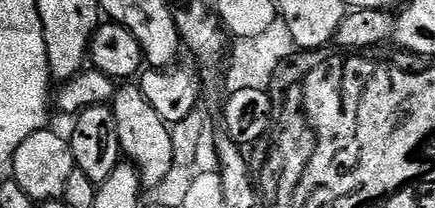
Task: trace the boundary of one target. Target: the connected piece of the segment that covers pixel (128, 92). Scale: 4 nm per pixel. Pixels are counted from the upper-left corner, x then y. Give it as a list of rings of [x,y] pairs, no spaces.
[[[126,84],[117,91],[112,103],[116,116],[116,132],[120,132],[120,144],[123,155],[138,167],[142,175],[143,187],[158,186],[170,170],[175,169],[174,153],[172,152],[172,136],[170,126],[156,113],[156,108],[148,104],[141,85]]]

